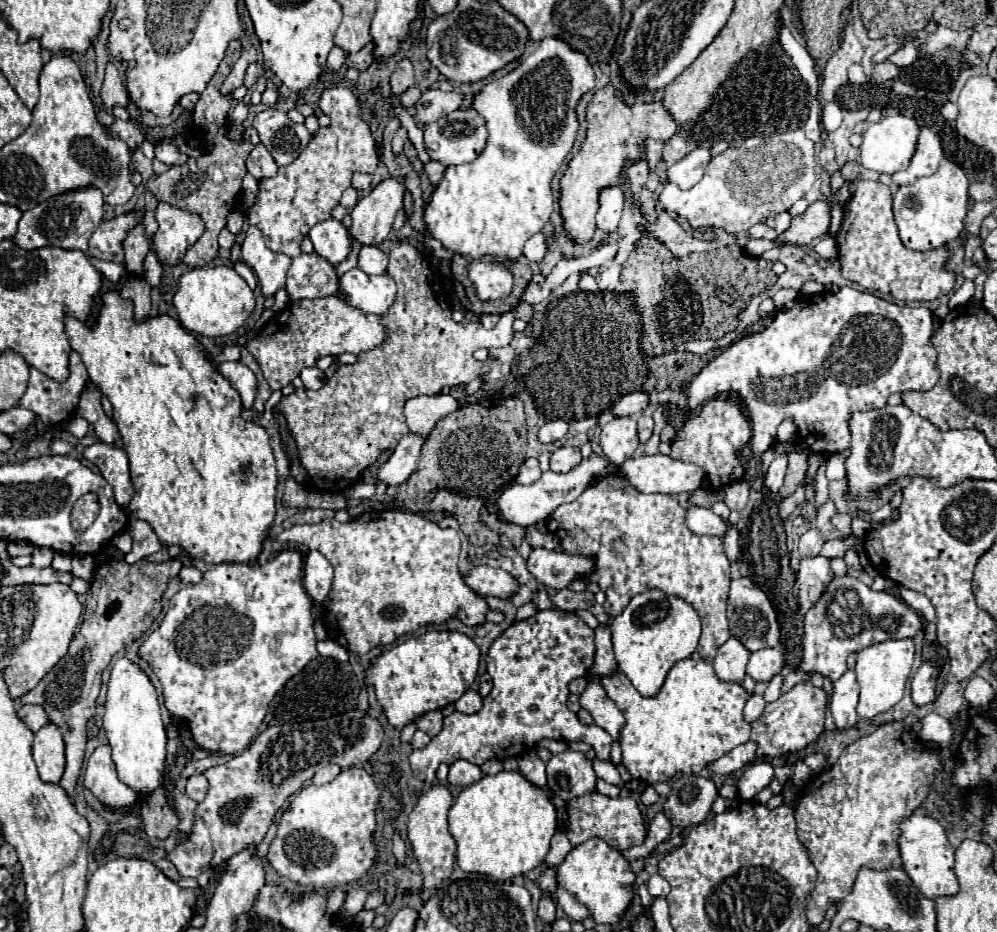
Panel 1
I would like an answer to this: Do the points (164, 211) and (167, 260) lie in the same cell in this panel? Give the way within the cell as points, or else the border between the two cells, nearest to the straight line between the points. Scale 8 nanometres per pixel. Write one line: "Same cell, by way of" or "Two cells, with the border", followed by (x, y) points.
Same cell, by way of (179, 223), (167, 254)

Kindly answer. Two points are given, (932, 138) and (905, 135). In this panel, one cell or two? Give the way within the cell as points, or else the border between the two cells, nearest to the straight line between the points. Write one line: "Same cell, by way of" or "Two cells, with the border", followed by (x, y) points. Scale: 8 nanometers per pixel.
Two cells, with the border (892, 176), (894, 173), (903, 171), (910, 166), (910, 161), (916, 150), (920, 129)

